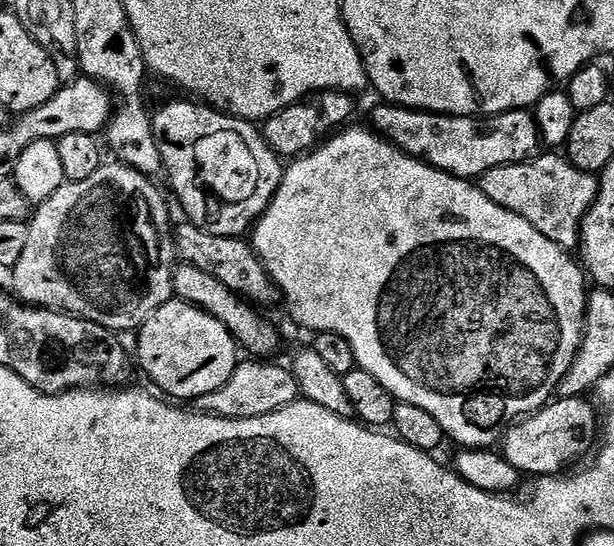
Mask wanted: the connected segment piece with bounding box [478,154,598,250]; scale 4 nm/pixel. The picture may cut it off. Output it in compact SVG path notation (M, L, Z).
M537 155L531 162L498 166L479 177L478 187L490 202L518 214L558 247L572 250L580 243L580 223L596 201L598 180L593 173L575 168L563 155L544 155L548 156Z

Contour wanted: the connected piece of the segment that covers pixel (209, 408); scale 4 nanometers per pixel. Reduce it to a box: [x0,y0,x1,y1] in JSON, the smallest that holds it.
[194,358,301,418]

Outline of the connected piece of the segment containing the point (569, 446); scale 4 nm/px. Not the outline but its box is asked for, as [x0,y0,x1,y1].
[502,398,598,478]

